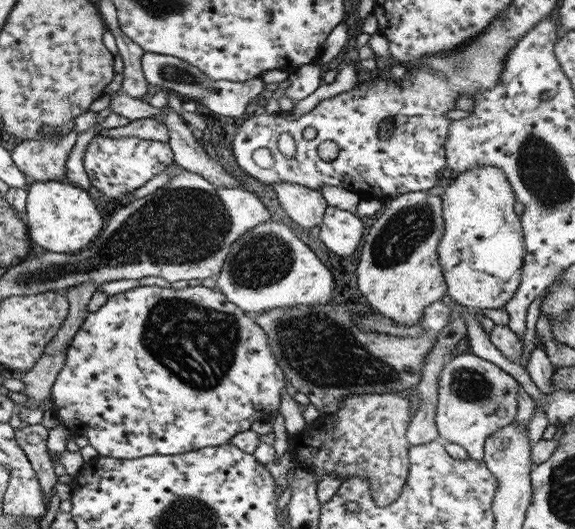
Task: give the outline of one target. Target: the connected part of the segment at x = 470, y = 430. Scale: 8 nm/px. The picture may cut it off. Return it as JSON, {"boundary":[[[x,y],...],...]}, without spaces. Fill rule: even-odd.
{"boundary":[[[474,354],[448,358],[437,380],[435,425],[438,439],[462,447],[469,458],[481,460],[484,443],[490,433],[514,421],[517,412],[517,389],[520,384],[507,372]]]}

